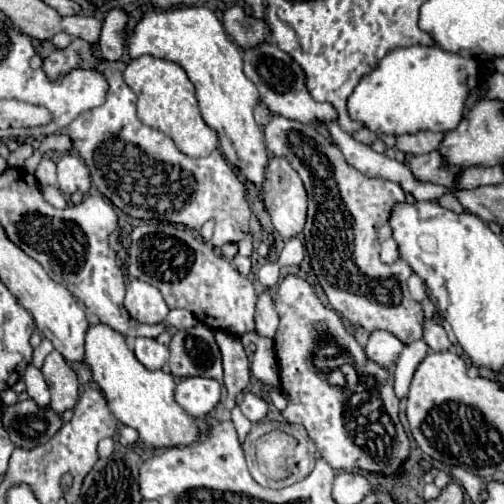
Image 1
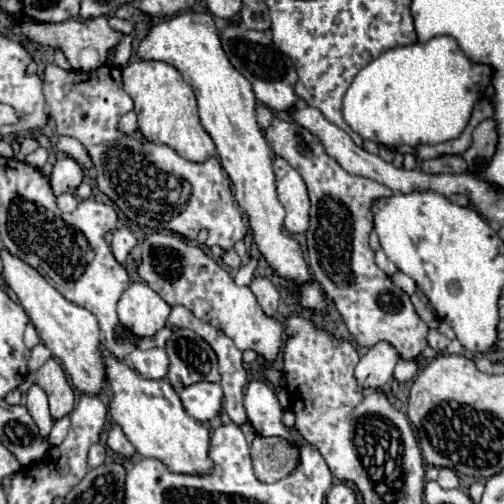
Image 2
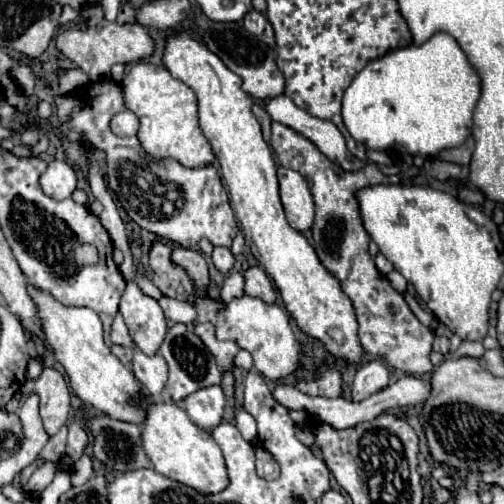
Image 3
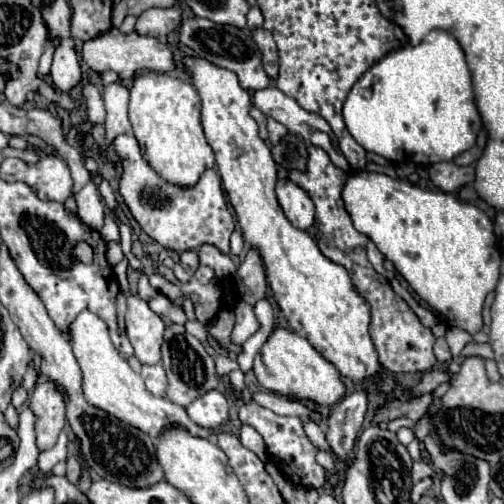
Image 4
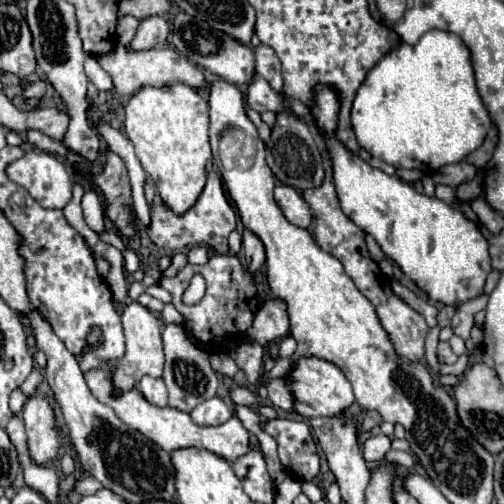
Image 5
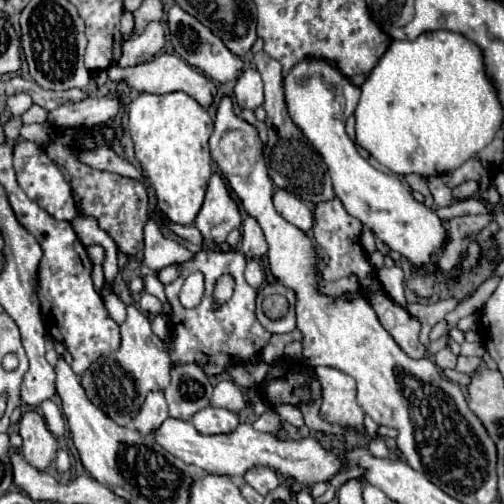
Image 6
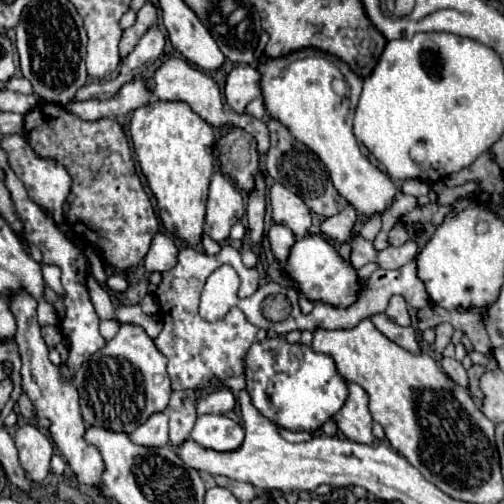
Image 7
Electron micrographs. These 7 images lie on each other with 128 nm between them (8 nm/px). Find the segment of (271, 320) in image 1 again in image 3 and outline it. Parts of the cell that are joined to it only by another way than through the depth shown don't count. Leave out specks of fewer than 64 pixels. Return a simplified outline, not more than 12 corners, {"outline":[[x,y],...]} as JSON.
{"outline":[[264,268],[246,270],[244,292],[262,302],[276,302]]}

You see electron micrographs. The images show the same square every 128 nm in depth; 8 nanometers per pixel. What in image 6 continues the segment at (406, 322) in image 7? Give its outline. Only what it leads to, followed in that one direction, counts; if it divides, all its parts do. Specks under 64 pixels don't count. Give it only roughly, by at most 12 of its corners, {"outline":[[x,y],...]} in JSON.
{"outline":[[384,266],[376,274],[386,294],[406,308],[404,272]]}

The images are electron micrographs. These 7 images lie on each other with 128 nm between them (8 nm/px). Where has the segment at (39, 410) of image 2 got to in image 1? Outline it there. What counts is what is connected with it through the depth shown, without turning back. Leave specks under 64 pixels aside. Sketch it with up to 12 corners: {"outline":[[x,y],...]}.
{"outline":[[34,364],[22,376],[38,406],[50,404],[48,384]]}

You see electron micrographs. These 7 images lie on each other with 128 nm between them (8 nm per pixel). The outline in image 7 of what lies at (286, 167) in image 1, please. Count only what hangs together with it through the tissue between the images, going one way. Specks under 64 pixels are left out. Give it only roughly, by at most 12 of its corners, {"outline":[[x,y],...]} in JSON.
{"outline":[[284,188],[270,190],[272,220],[296,236],[312,226],[310,208]]}

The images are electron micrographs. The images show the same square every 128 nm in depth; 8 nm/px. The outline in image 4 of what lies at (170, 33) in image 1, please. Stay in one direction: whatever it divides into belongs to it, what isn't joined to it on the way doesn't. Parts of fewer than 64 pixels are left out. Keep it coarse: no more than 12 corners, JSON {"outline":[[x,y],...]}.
{"outline":[[182,66],[288,326],[356,382],[380,362],[346,268],[294,228],[232,70]]}

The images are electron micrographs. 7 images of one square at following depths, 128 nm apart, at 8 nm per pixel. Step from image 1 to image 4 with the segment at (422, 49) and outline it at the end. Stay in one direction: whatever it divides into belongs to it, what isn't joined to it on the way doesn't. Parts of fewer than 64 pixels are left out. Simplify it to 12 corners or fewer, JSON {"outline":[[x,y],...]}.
{"outline":[[456,38],[386,54],[344,102],[392,162],[436,164],[482,122]]}

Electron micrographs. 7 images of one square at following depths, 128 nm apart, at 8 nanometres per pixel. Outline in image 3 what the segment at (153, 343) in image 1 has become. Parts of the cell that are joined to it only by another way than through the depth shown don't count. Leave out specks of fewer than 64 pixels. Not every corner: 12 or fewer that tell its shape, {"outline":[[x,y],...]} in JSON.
{"outline":[[136,350],[132,372],[152,396],[168,380],[164,356]]}

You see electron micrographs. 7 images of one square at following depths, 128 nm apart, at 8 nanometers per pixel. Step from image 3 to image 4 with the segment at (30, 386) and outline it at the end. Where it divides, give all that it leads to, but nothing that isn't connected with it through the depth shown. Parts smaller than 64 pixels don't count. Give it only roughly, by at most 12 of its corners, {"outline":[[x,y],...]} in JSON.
{"outline":[[52,380],[34,388],[36,444],[48,450],[66,424],[64,394]]}

